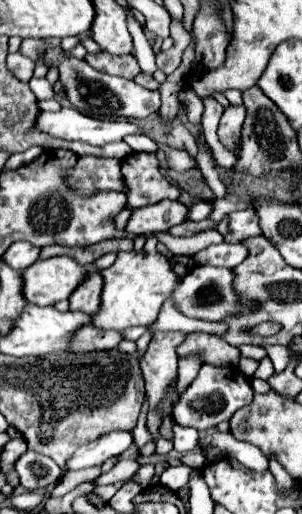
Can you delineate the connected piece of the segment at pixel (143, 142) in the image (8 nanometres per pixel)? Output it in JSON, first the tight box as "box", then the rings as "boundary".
{"box":[125,136,157,152],"boundary":[[[127,136],[125,142],[127,142],[135,152],[137,152],[137,150],[141,150],[141,152],[157,152],[157,144],[155,144],[149,136]]]}

